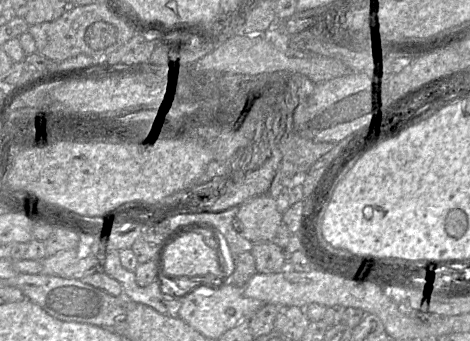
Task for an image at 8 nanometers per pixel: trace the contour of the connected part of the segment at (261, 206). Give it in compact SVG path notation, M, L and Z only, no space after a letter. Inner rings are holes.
M264 193L240 205L233 227L241 236L254 243L273 242L283 223L276 199Z

